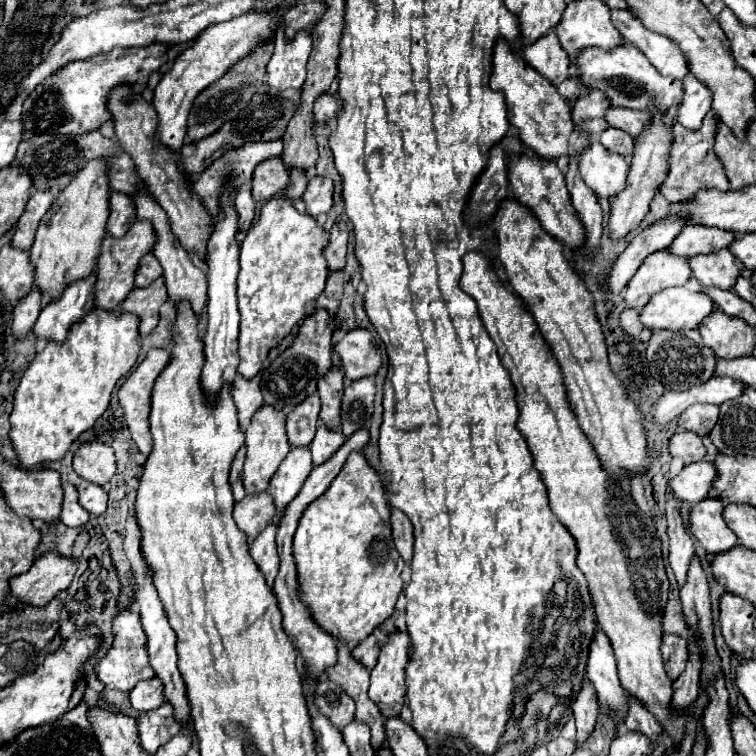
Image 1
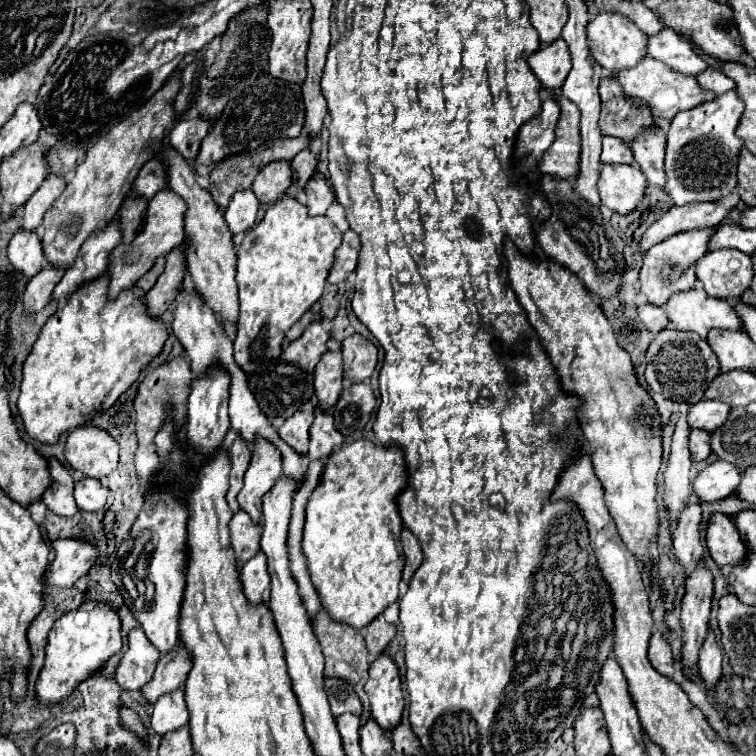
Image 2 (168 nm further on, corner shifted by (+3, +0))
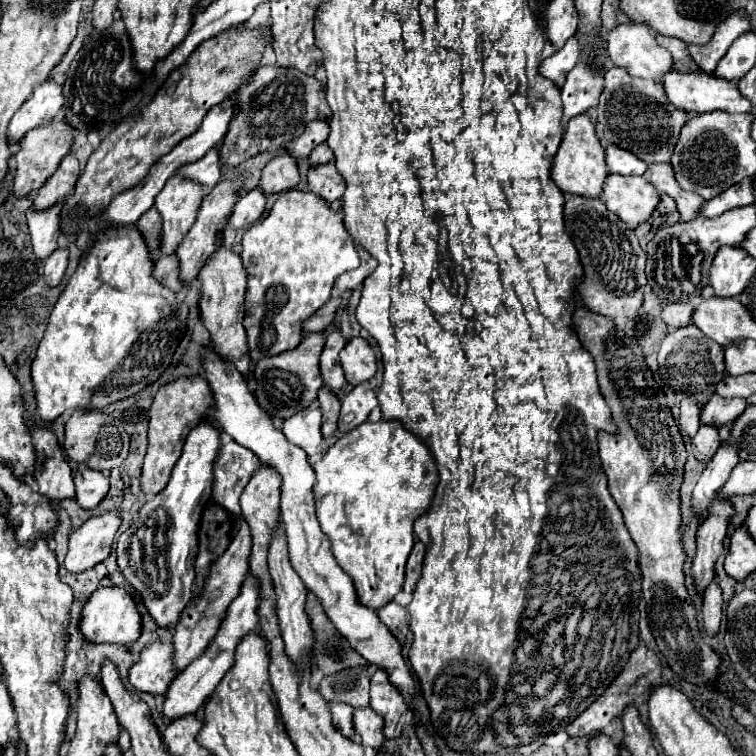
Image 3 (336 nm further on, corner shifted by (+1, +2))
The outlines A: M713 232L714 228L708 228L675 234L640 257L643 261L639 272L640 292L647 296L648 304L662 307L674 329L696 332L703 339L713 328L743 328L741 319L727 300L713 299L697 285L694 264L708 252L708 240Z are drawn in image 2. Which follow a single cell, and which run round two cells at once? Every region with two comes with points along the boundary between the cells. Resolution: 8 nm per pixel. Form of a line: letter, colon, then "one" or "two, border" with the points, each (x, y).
A: two, border (697, 285), (688, 289), (677, 290), (662, 307)

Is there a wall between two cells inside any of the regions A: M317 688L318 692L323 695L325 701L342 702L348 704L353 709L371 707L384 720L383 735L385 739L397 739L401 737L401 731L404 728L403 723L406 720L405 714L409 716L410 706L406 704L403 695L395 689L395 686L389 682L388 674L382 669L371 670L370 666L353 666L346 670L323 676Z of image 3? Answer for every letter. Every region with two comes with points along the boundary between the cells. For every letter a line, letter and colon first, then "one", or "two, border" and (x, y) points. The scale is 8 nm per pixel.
A: two, border (371, 671), (369, 675), (370, 706)

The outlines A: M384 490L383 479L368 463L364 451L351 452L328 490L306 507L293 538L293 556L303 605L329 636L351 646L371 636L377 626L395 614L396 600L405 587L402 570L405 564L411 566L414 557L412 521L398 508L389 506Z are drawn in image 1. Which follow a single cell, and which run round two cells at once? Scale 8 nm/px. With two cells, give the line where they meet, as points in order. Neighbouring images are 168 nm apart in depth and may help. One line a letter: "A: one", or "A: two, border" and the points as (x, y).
A: two, border (391, 507), (391, 536), (395, 550), (405, 563)

